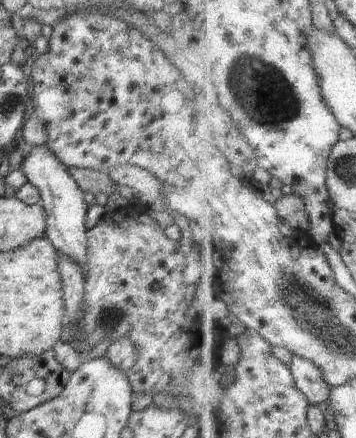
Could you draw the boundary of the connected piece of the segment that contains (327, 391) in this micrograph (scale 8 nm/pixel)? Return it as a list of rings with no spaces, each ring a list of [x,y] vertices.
[[[295,354],[290,366],[297,385],[309,397],[311,403],[323,405],[330,401],[334,387],[327,382],[324,372],[313,359]]]

